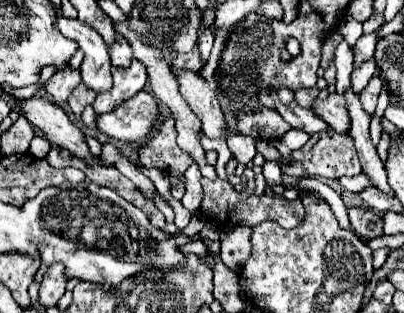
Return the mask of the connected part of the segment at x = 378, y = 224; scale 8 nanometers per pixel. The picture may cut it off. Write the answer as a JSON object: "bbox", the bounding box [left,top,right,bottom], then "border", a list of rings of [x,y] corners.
{"bbox":[348,206,382,238],"border":[[[352,206],[348,208],[348,216],[358,236],[364,236],[364,238],[382,236],[382,214],[380,212],[374,212],[364,206]]]}

